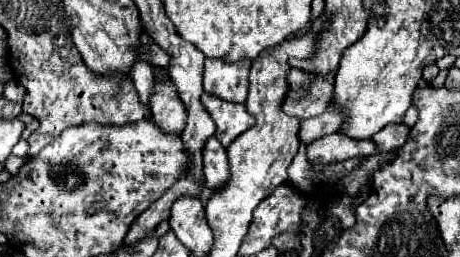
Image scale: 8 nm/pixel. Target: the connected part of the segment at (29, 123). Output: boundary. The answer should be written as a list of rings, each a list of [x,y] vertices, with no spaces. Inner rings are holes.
[[[21,112],[19,114],[19,118],[25,122],[25,130],[23,130],[23,140],[27,140],[37,128],[39,128],[39,122],[37,122],[37,118],[33,118],[31,114],[27,114],[27,112]]]

